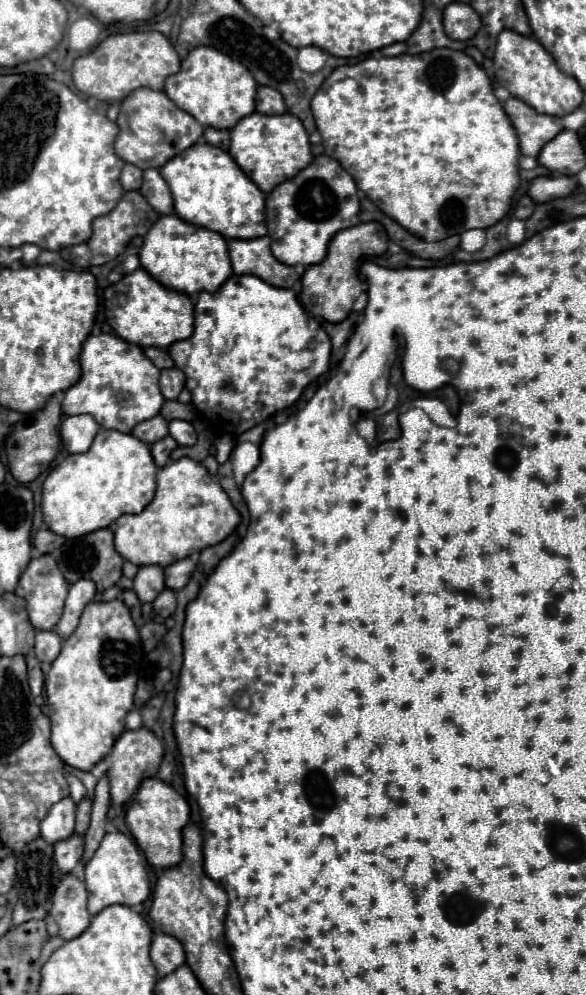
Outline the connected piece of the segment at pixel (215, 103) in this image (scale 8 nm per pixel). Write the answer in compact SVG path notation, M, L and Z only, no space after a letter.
M199 46L187 54L187 58L181 62L181 70L165 80L165 94L187 114L191 114L195 120L199 120L203 126L211 126L217 130L231 130L241 118L255 112L255 92L257 84L251 78L249 70L225 54L219 54L219 50L211 50L209 46Z

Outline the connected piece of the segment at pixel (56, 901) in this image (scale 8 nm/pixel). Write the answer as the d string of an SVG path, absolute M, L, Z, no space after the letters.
M75 874L63 876L53 894L51 916L55 916L63 940L73 940L87 930L91 914L87 910L87 890L81 878Z

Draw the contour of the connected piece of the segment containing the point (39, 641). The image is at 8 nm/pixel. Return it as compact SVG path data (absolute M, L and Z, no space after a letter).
M49 630L49 632L37 632L37 636L35 636L35 648L33 648L33 652L35 652L35 656L41 660L41 664L45 666L45 668L49 668L51 666L51 662L59 656L59 652L61 652L61 638L53 632L53 630Z

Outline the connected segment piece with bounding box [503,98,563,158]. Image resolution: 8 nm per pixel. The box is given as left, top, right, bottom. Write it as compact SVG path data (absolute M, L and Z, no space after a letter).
M519 98L505 100L503 110L507 112L509 120L517 130L519 148L521 148L521 154L525 156L535 158L539 150L563 130L563 122L559 116L539 114Z

